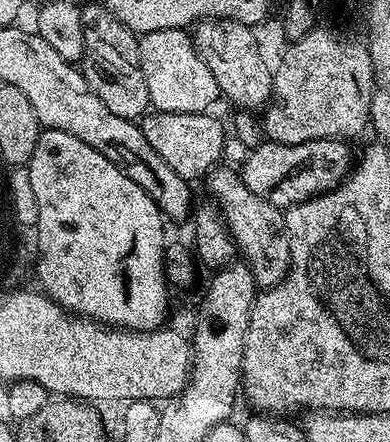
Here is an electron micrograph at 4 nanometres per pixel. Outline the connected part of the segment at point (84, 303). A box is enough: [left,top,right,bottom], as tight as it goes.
[27,130,171,331]

